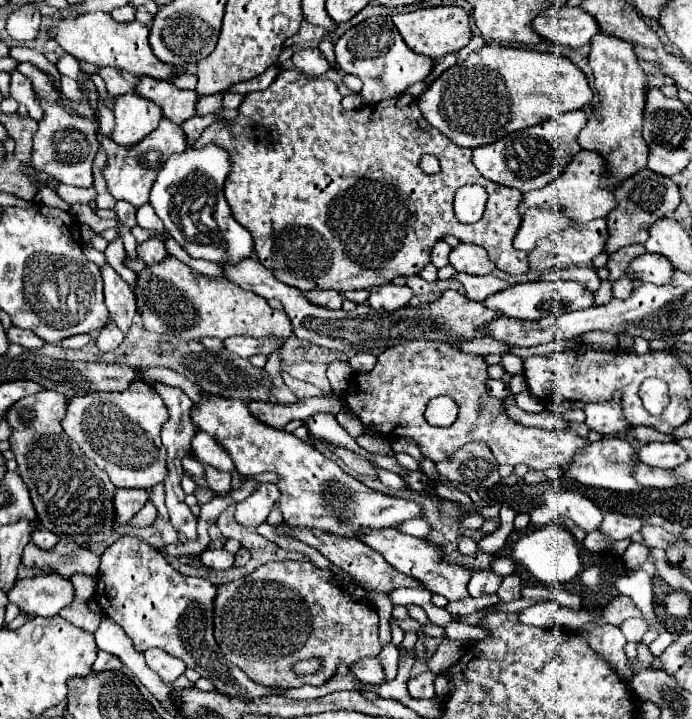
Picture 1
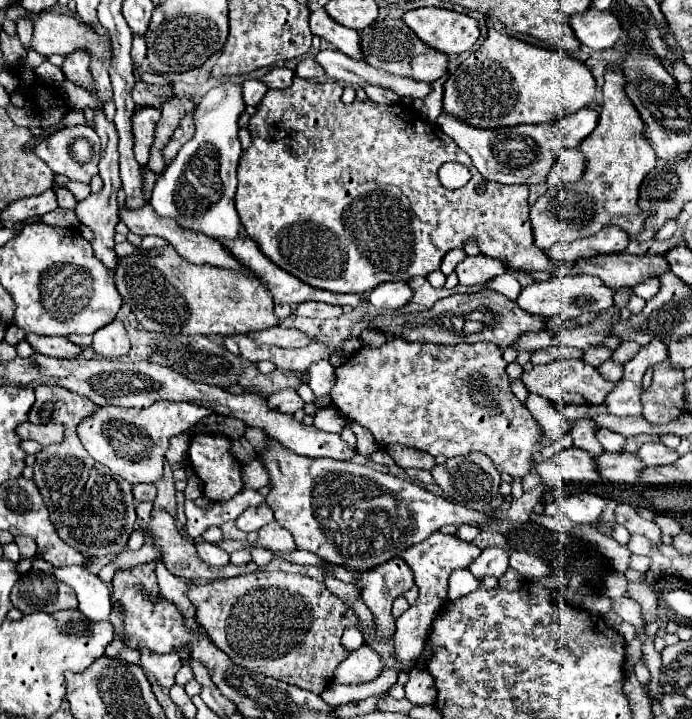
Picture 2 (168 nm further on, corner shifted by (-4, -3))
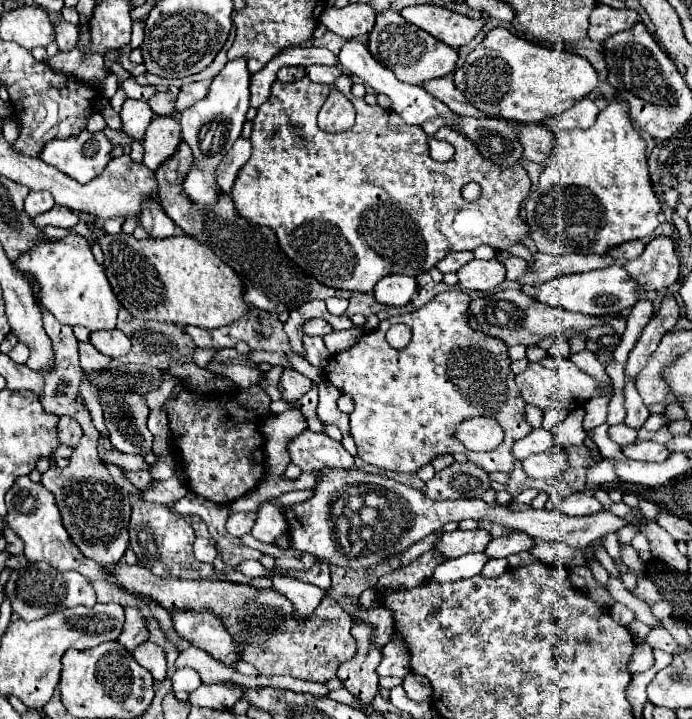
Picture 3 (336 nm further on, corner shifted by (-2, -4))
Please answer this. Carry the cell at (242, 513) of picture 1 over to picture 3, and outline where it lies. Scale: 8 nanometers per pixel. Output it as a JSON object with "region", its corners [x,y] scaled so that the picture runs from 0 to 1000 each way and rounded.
{"region":[[[340,713],[340,716],[331,716],[328,722],[328,739],[337,747],[351,747],[363,741],[366,730],[368,730],[368,713]]]}

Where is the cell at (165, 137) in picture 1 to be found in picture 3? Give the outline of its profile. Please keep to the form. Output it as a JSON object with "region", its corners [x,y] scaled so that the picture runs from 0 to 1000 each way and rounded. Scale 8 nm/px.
{"region":[[[285,113],[285,115],[273,115],[262,121],[262,129],[256,135],[256,157],[262,157],[264,152],[282,146],[288,138],[293,138],[299,132],[305,113]]]}

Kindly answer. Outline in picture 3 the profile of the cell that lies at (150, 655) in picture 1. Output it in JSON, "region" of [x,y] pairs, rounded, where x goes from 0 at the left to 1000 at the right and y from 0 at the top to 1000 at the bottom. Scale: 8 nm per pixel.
{"region":[[[210,892],[210,894],[195,900],[192,914],[195,914],[195,919],[201,925],[207,925],[210,930],[218,933],[218,939],[221,939],[221,944],[227,950],[233,950],[238,944],[238,939],[241,939],[241,919],[238,919],[238,905],[230,897],[224,897],[218,892]]]}

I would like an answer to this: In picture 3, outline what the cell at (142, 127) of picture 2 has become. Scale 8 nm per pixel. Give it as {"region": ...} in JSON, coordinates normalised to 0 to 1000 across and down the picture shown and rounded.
{"region":[[[224,160],[210,185],[207,227],[218,238],[230,235],[230,229],[236,229],[236,224],[241,224],[241,218],[250,218],[253,207],[259,207],[259,199],[262,199],[259,168],[253,168],[250,163]]]}

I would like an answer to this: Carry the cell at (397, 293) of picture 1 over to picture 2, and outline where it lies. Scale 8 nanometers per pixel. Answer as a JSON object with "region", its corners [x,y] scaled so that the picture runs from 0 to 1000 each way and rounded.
{"region":[[[553,392],[536,406],[533,420],[551,431],[577,431],[591,423],[594,414],[597,406],[588,392]]]}

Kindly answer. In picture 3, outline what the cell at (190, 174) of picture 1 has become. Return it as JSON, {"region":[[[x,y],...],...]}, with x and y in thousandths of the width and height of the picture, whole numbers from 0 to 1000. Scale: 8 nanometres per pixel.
{"region":[[[342,79],[337,85],[328,85],[328,90],[319,96],[319,102],[308,110],[302,129],[296,138],[285,140],[279,149],[267,152],[259,163],[259,171],[264,177],[264,196],[276,204],[282,218],[282,232],[273,238],[273,243],[264,252],[264,268],[279,277],[285,291],[302,288],[314,280],[314,255],[311,255],[311,232],[325,218],[325,213],[334,207],[334,202],[345,193],[354,160],[360,152],[360,96],[354,79]]]}

